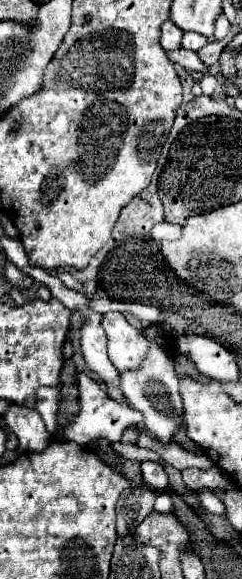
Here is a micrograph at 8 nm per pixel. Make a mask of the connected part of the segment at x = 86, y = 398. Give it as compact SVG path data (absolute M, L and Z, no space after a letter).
M77 373L75 375L75 385L79 389L79 407L81 408L76 418L67 427L64 428L64 437L69 441L75 441L79 445L85 445L93 439L109 439L109 441L119 441L121 433L127 427L139 425L143 421L143 415L131 407L119 405L117 401L113 401L109 395L105 395L105 391L101 389L101 385L91 379L85 373Z

